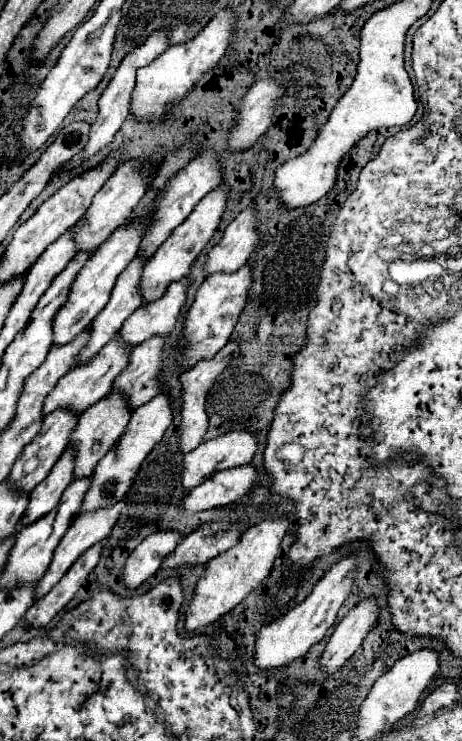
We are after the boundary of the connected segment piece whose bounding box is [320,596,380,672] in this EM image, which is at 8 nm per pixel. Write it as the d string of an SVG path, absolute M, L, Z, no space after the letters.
M366 596L352 610L348 610L342 622L336 624L320 658L320 664L326 672L336 672L340 666L344 666L344 662L356 652L368 632L376 626L378 612L380 608L376 596Z

